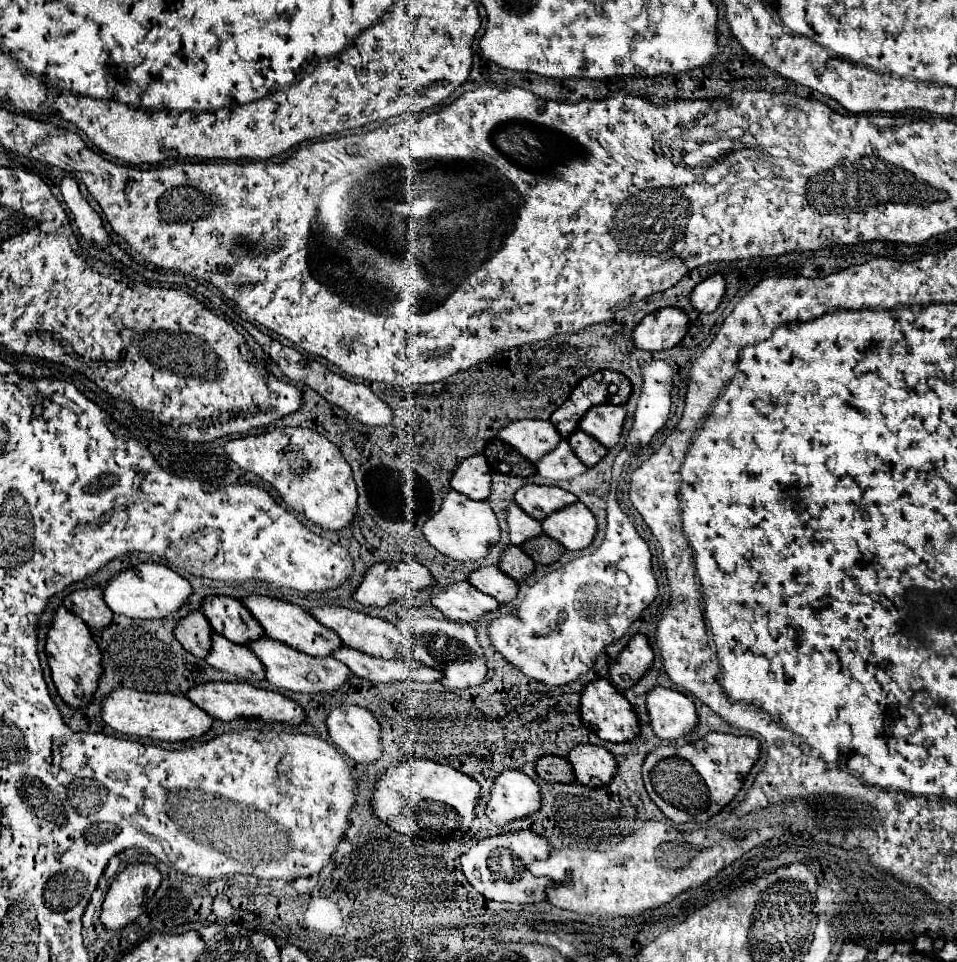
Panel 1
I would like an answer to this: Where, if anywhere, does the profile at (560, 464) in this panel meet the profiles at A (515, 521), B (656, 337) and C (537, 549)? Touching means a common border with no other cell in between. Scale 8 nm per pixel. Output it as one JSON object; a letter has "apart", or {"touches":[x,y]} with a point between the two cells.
{"A":"apart","B":"apart","C":"apart"}

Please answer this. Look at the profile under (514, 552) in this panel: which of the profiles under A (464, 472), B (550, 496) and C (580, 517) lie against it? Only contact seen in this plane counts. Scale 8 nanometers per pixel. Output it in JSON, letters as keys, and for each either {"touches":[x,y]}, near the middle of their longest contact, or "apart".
{"A":"apart","B":"apart","C":"apart"}

